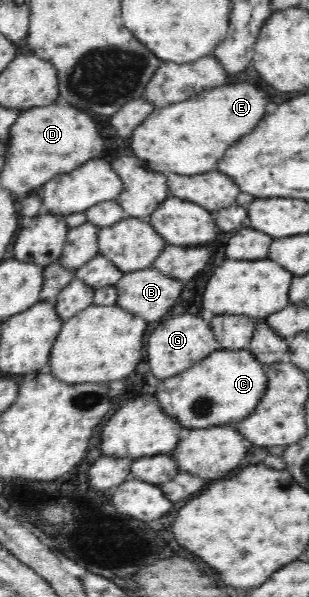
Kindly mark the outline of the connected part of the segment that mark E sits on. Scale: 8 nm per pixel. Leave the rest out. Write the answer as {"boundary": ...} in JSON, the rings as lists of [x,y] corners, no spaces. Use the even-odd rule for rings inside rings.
{"boundary":[[[236,83],[203,91],[182,103],[172,103],[162,109],[154,109],[148,119],[138,125],[132,133],[132,151],[142,159],[146,167],[158,173],[198,175],[212,171],[224,151],[234,145],[240,137],[250,133],[258,121],[266,115],[268,99],[252,83]]]}

